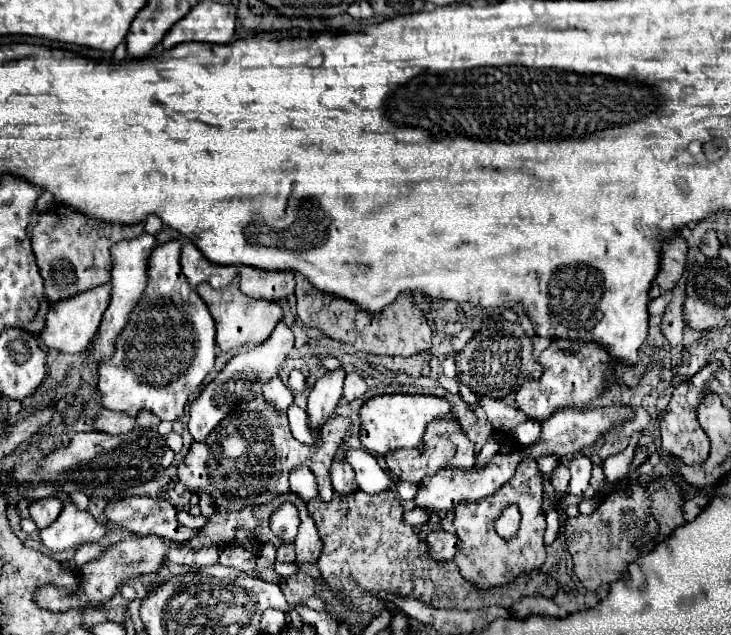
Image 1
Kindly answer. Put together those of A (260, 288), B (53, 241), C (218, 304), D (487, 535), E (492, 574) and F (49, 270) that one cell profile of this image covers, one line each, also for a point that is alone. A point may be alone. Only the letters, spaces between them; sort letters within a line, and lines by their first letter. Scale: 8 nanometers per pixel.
A
B F
C
D E

